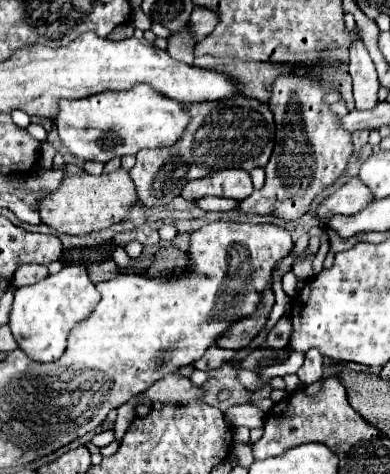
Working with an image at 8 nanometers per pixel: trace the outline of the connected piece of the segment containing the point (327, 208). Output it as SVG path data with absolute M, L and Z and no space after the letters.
M354 177L352 181L342 185L332 197L328 197L316 209L316 213L326 223L332 215L354 215L372 201L374 201L374 197L372 197L372 193L368 193L366 185L358 177Z

